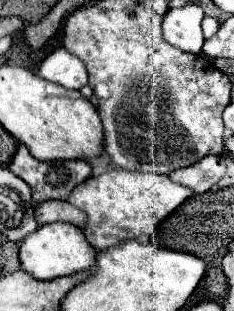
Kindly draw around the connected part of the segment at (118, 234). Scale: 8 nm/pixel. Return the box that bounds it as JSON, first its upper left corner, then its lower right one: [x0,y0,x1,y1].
[68,170,192,250]

